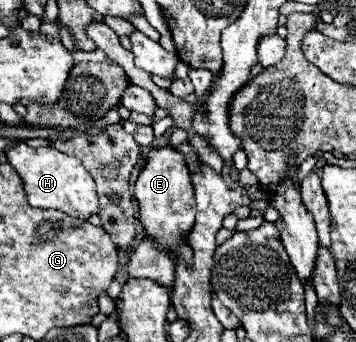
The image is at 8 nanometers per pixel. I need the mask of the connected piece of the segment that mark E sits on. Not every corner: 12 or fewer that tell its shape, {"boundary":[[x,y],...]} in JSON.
{"boundary":[[151,148],[135,182],[139,220],[161,248],[193,260],[185,156]]}

